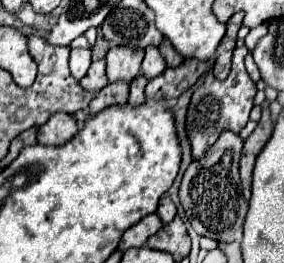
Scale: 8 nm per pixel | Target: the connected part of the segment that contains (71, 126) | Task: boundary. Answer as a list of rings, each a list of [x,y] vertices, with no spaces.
[[[55,113],[49,117],[49,121],[39,127],[37,131],[37,143],[41,145],[63,145],[77,133],[77,123],[67,113]]]

